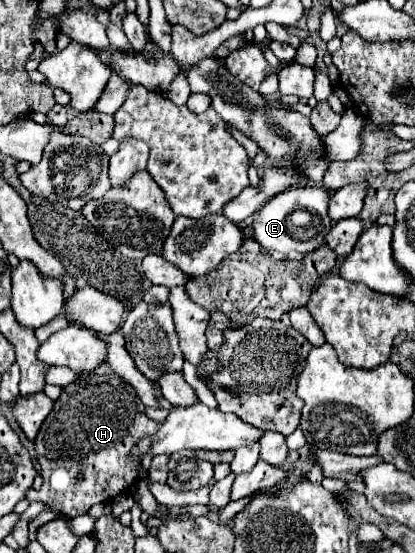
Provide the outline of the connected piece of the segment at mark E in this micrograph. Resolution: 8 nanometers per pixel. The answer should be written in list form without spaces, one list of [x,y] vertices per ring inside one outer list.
[[[294,188],[288,192],[278,194],[270,202],[266,202],[252,218],[254,226],[254,240],[274,258],[286,260],[292,254],[308,254],[322,246],[328,230],[330,230],[330,216],[328,216],[328,190],[324,188]]]

